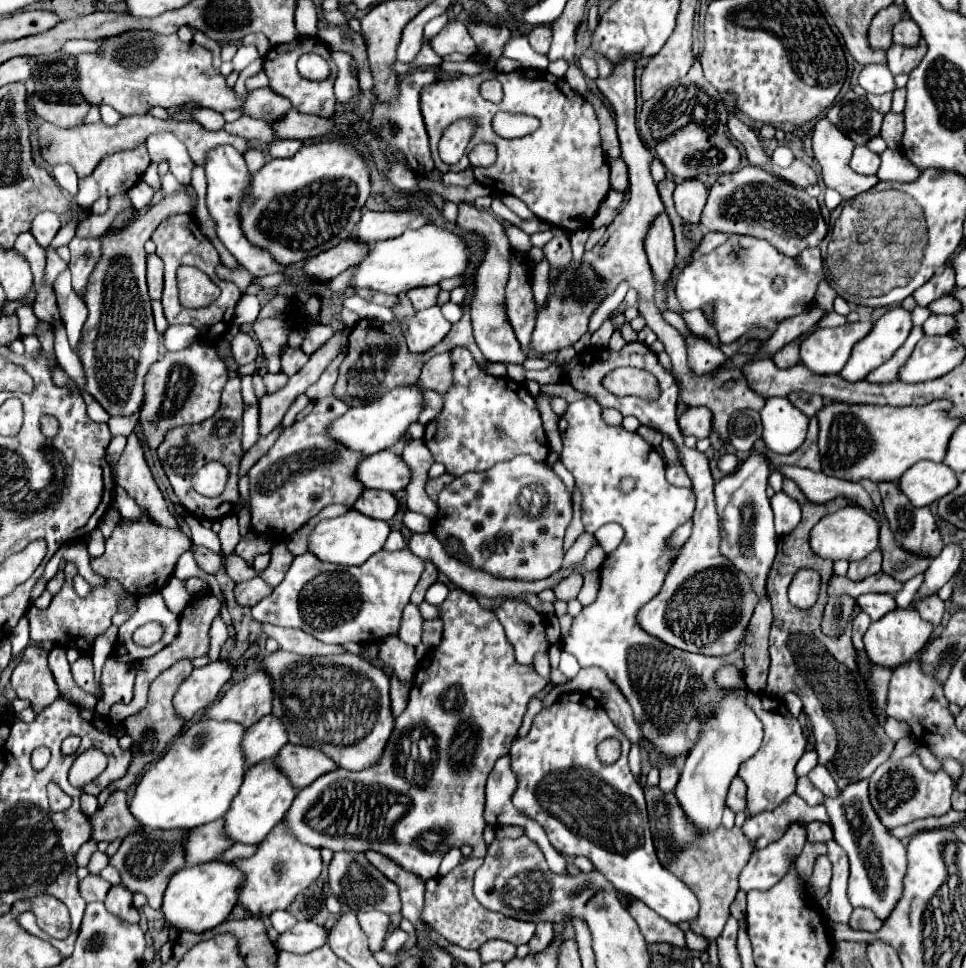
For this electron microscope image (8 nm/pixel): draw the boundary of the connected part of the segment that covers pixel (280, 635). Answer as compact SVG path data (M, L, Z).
M262 625L262 631L276 639L280 649L300 653L300 655L332 655L332 653L342 653L344 649L338 645L326 645L322 641L316 641L312 635L300 631L300 629L284 629L276 625Z

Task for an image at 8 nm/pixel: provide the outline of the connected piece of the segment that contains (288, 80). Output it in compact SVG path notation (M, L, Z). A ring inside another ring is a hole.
M298 37L296 43L286 43L286 45L276 45L276 47L272 47L272 49L264 55L264 71L266 71L268 79L270 79L268 87L270 87L274 93L278 93L278 95L282 95L282 97L286 97L286 99L290 99L292 107L298 109L300 113L318 115L318 117L332 117L332 115L334 115L334 105L336 105L336 97L334 97L334 81L336 81L337 66L334 61L332 61L332 57L330 57L328 47L326 47L320 39ZM314 47L316 47L316 53L322 55L322 57L330 63L330 67L332 67L330 77L328 77L326 81L320 81L320 83L302 79L302 77L298 75L298 69L296 69L296 61L298 61L298 57L304 55L304 53L314 51Z

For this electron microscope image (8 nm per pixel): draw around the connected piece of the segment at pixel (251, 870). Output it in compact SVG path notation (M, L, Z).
M280 821L280 825L276 825L276 829L272 829L272 833L268 833L268 837L258 845L252 857L234 859L232 865L236 865L246 877L238 893L238 905L248 909L252 915L258 915L260 911L270 915L276 909L286 909L298 893L316 881L322 871L322 857L320 849L300 843L288 831L286 823Z

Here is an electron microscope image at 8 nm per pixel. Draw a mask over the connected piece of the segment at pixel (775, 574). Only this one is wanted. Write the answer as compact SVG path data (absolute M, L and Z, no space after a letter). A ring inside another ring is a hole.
M784 477L782 490L790 497L798 499L802 505L802 521L792 529L790 533L782 535L778 539L778 553L772 565L772 571L768 575L766 591L768 599L772 603L774 621L770 627L770 675L768 675L768 695L770 697L784 697L786 693L796 693L804 703L804 713L810 717L814 725L814 737L816 737L816 753L818 763L832 771L834 781L844 789L850 783L856 783L860 779L868 779L878 765L882 765L892 749L894 743L886 737L884 729L876 721L876 715L870 707L870 693L864 677L858 671L856 665L856 649L850 641L850 625L844 633L830 637L820 631L820 621L824 607L828 603L826 587L834 573L832 561L816 557L808 545L808 533L810 529L828 513L850 505L846 497L834 497L830 503L816 505L804 497L804 493L792 479ZM810 567L816 569L822 575L822 591L818 603L808 609L796 609L788 601L788 585L796 571Z

